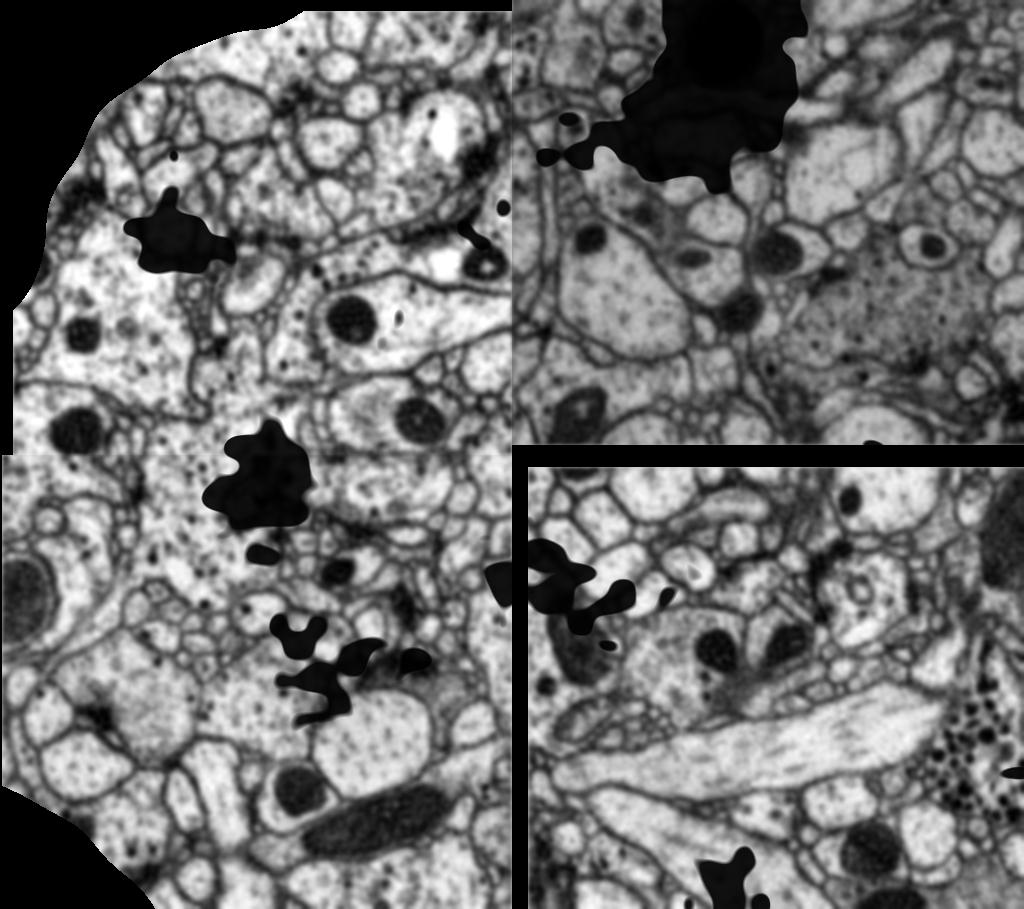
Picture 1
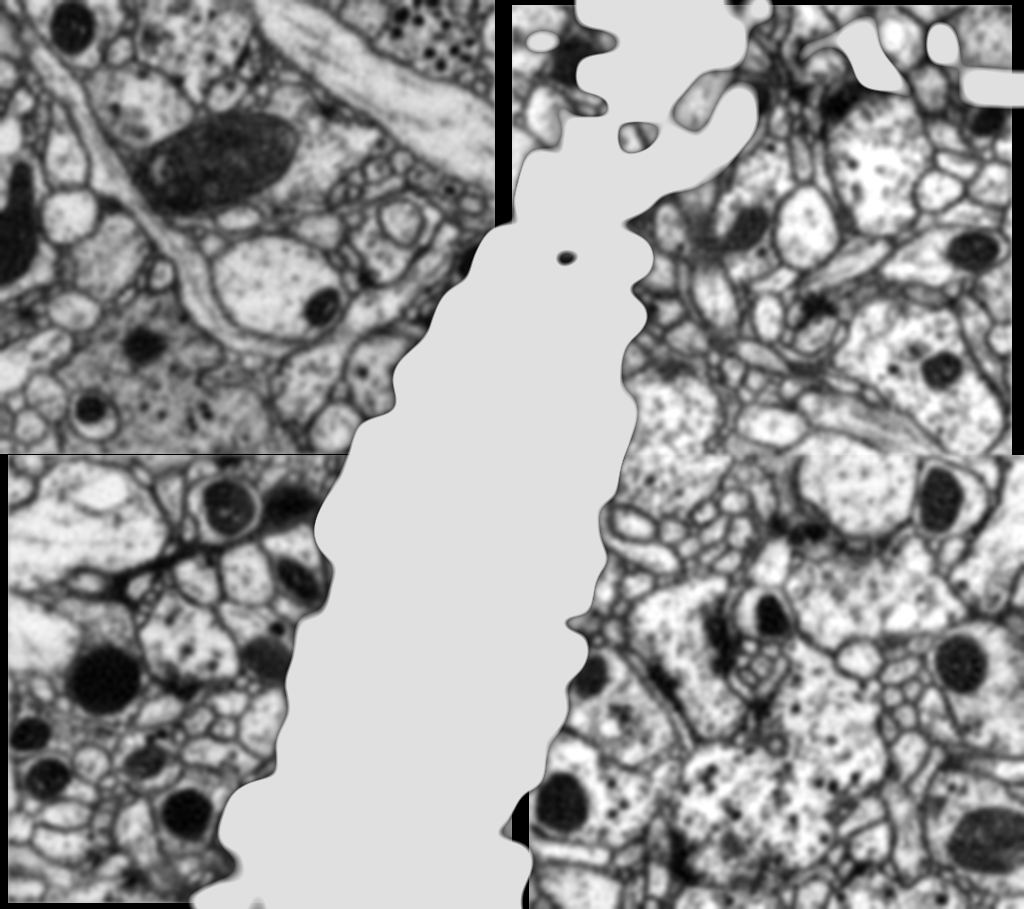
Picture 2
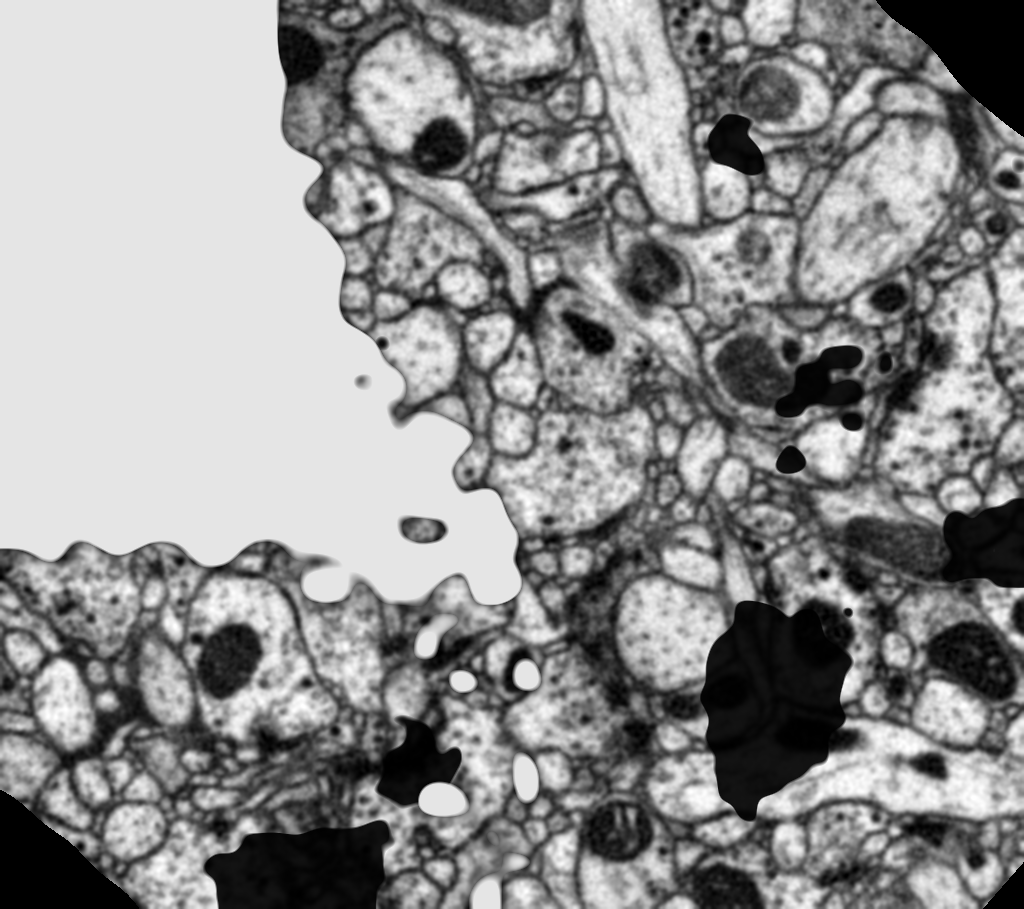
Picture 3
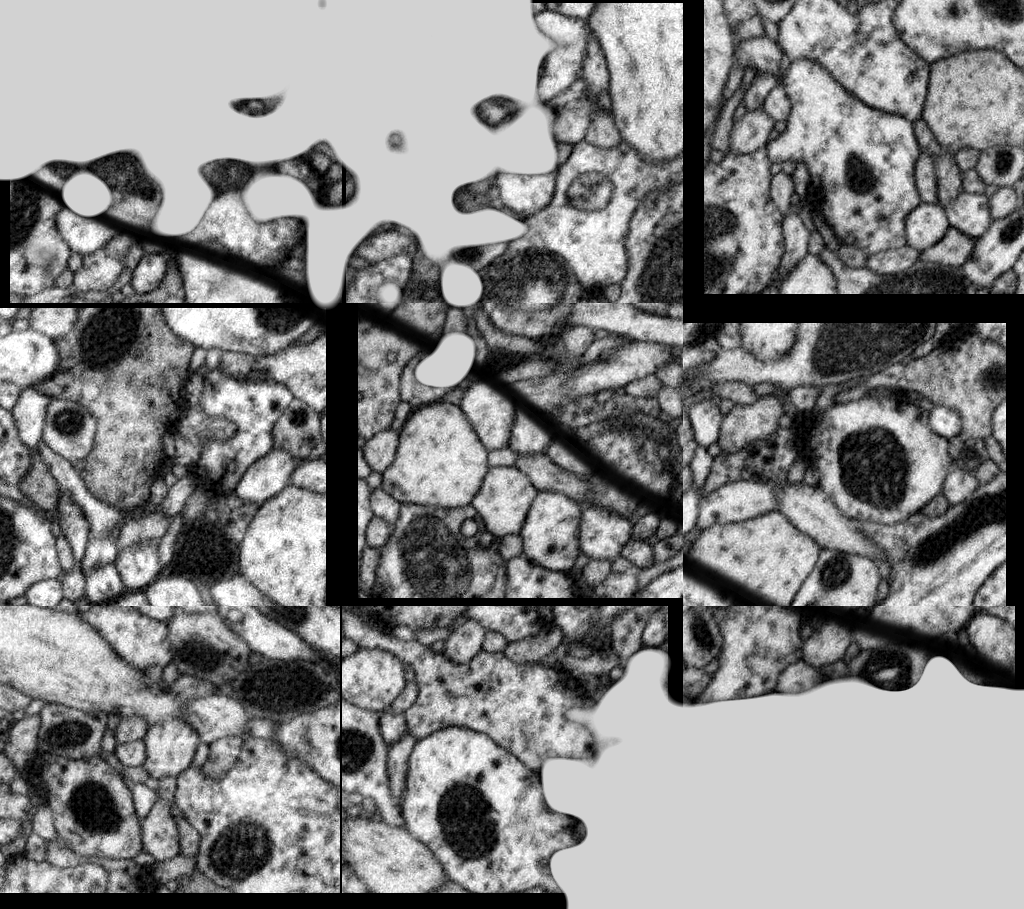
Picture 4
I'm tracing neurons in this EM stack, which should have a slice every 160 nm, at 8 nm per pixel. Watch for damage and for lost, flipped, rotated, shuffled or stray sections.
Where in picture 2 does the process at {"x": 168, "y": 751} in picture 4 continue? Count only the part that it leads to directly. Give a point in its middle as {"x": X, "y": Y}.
{"x": 271, "y": 723}

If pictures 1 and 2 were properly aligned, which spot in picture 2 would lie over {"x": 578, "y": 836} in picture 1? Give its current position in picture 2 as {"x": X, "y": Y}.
{"x": 757, "y": 289}

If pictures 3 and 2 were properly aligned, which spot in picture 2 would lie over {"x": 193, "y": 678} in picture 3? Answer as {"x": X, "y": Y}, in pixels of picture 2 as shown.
{"x": 555, "y": 850}

